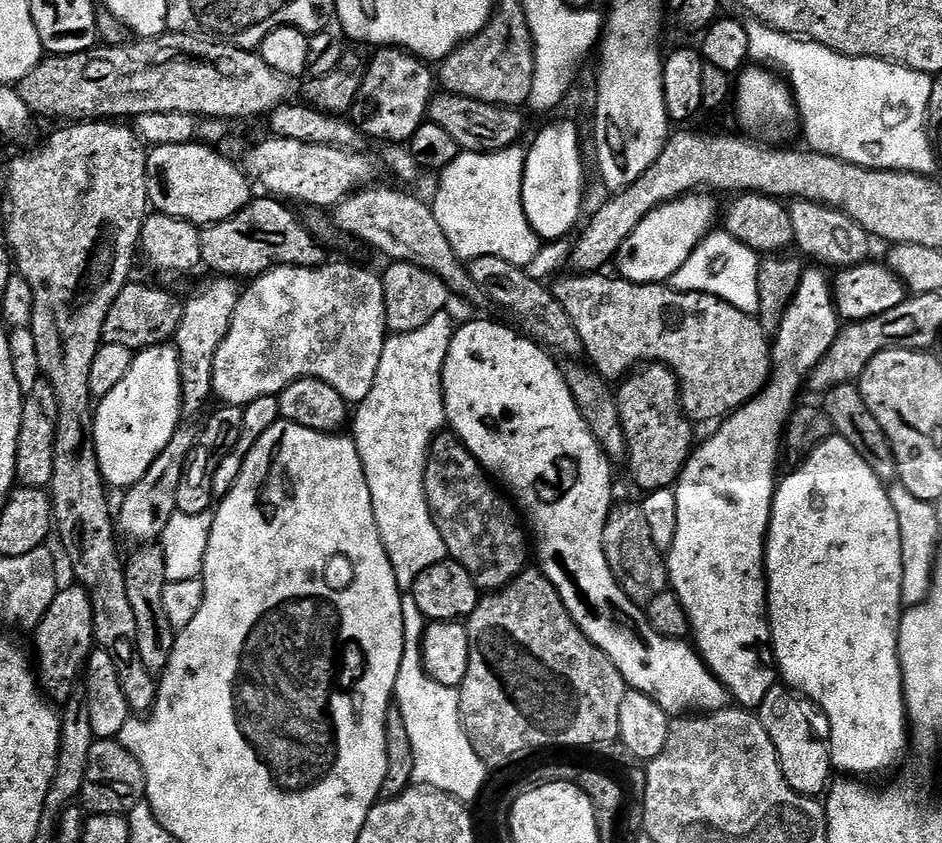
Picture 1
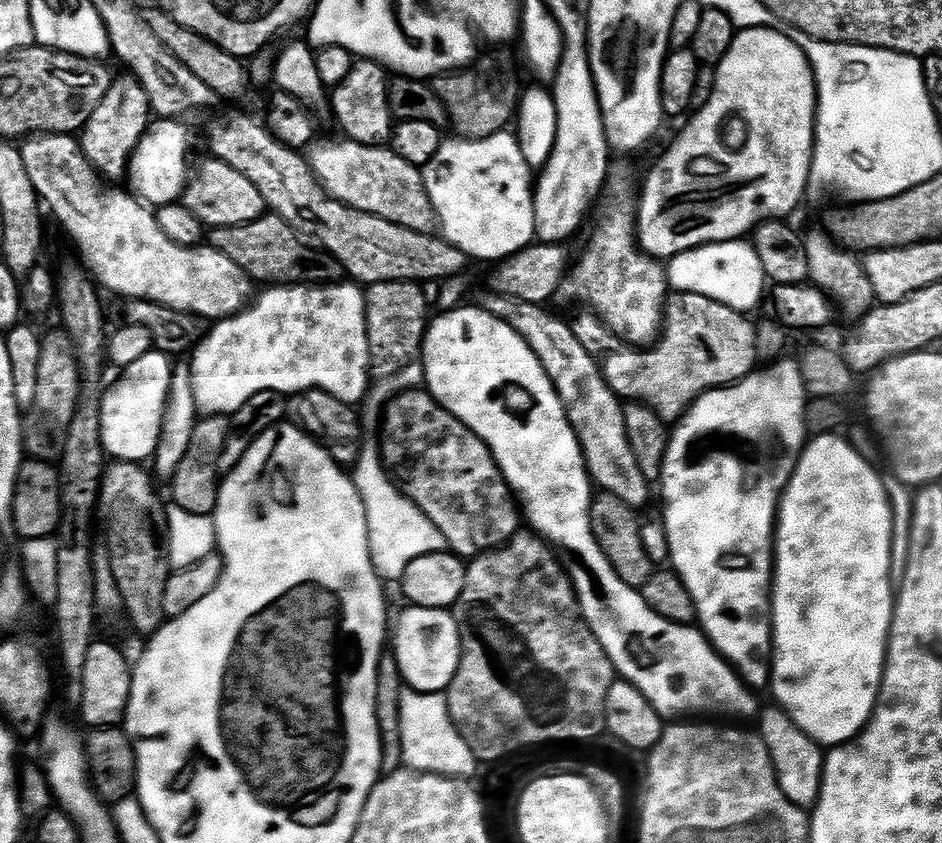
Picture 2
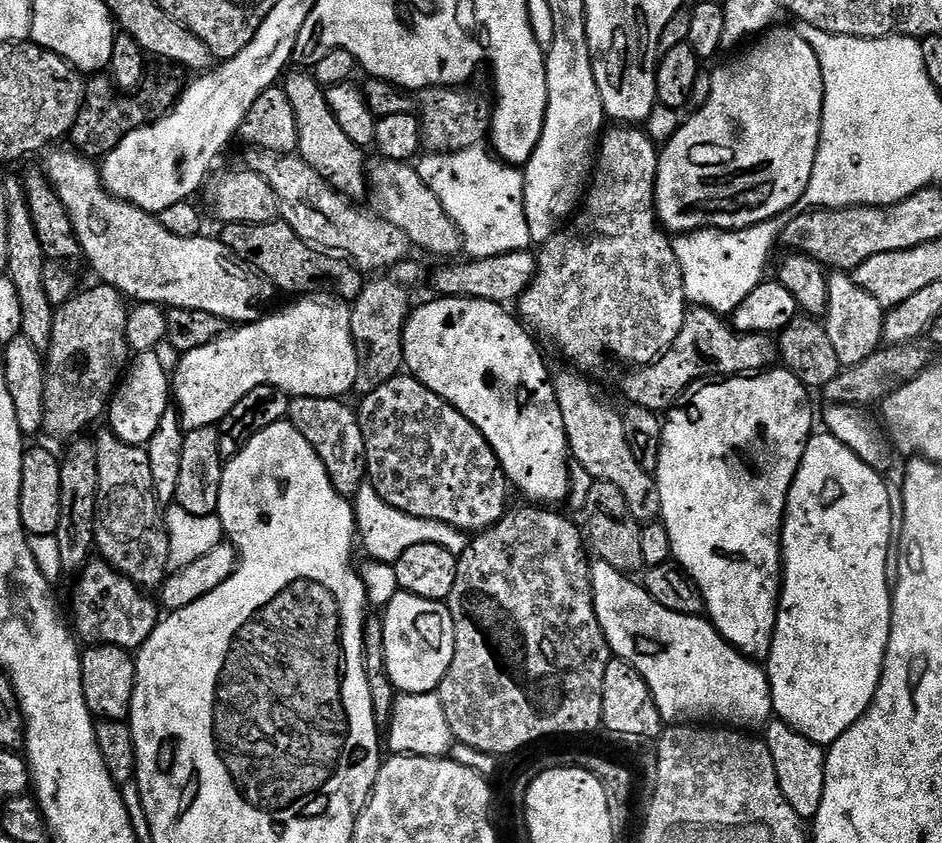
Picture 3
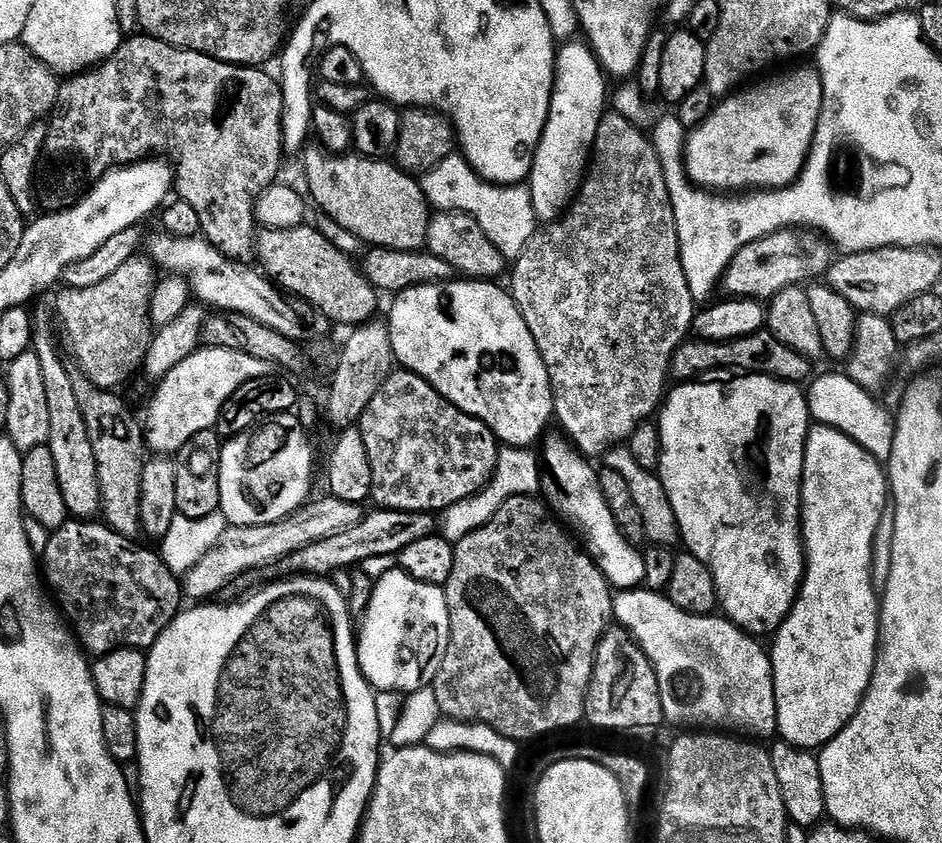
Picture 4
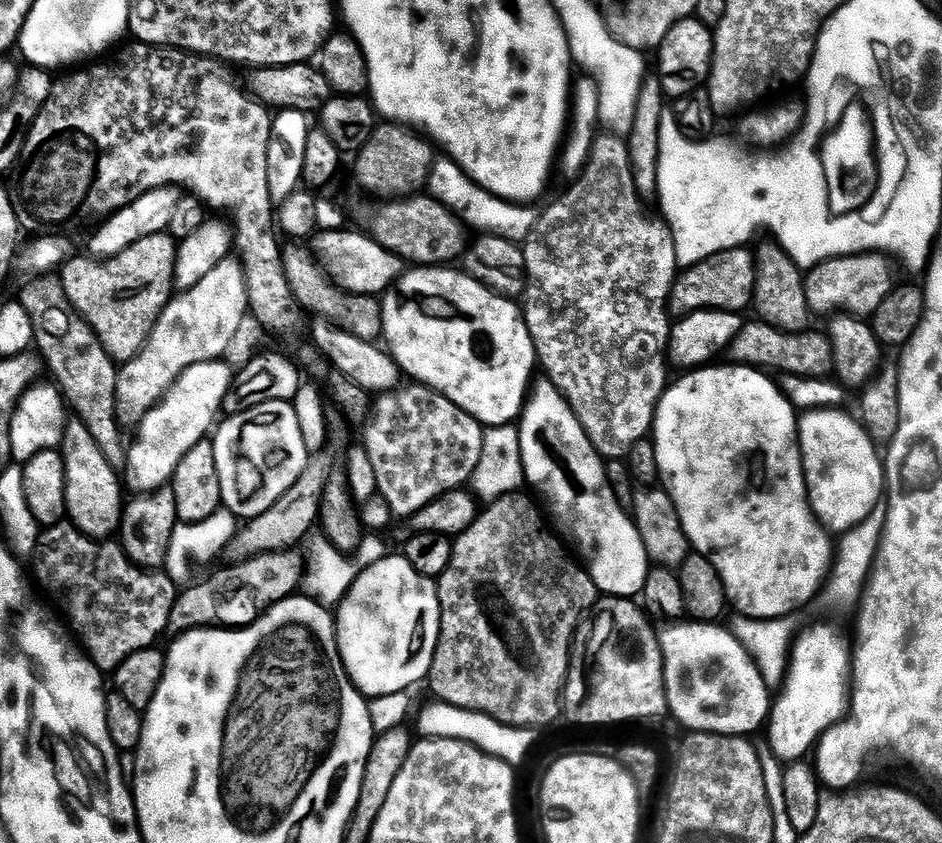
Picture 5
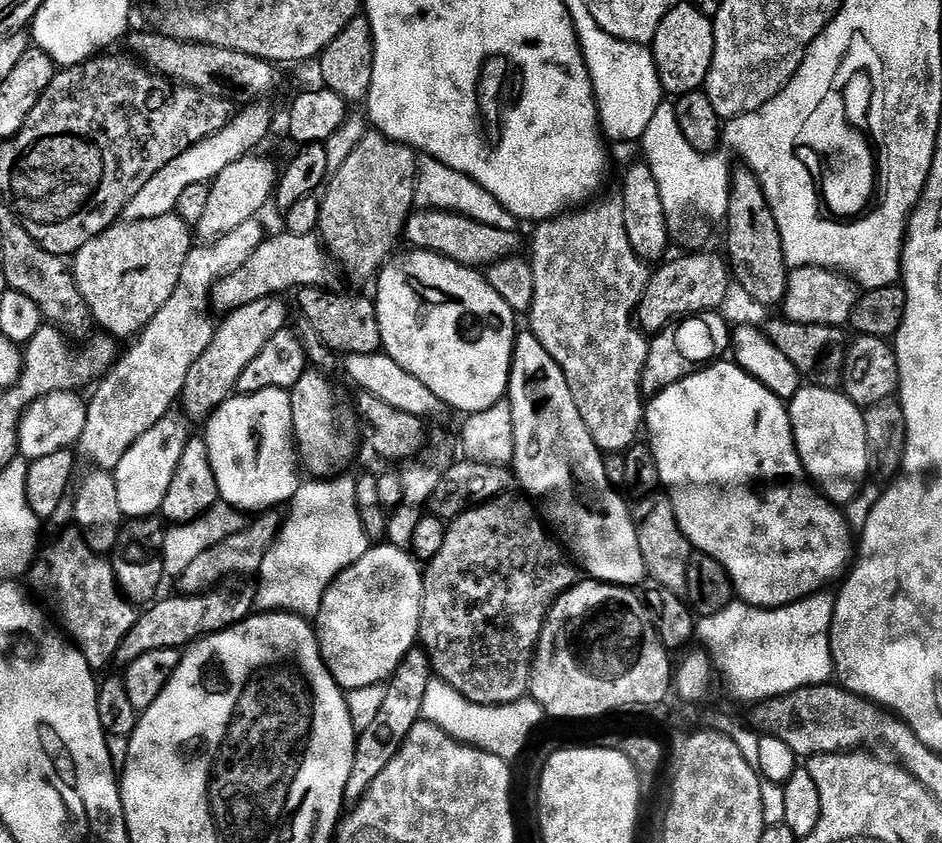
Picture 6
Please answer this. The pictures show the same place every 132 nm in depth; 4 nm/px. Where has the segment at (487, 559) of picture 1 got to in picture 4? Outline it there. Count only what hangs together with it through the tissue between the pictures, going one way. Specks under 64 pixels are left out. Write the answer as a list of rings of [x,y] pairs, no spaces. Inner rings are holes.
[[[394,370],[386,378],[384,387],[374,398],[370,398],[370,406],[366,406],[366,414],[362,414],[358,429],[362,436],[362,441],[366,444],[366,454],[369,455],[370,468],[373,470],[373,486],[371,499],[377,500],[375,503],[382,508],[398,510],[399,512],[430,512],[433,514],[443,513],[444,509],[478,494],[488,484],[488,480],[496,472],[496,454],[498,451],[498,441],[496,436],[478,418],[466,414],[461,408],[455,408],[447,398],[438,394],[421,378],[418,374],[407,370]]]

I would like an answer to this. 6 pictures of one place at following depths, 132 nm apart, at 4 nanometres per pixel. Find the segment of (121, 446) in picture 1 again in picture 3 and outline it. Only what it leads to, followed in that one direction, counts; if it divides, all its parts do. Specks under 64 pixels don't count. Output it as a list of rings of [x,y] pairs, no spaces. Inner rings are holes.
[[[141,352],[131,357],[130,363],[106,409],[110,431],[127,444],[147,445],[149,438],[158,430],[162,414],[170,407],[170,376],[164,373],[161,353]]]

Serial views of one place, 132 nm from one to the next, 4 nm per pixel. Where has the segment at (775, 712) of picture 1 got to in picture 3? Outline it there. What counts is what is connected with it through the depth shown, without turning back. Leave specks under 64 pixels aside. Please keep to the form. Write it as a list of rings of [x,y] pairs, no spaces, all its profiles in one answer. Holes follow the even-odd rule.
[[[779,718],[773,719],[767,725],[762,739],[768,745],[770,758],[774,758],[774,770],[778,774],[778,786],[782,786],[782,794],[786,798],[786,802],[790,802],[790,806],[794,806],[794,814],[798,814],[801,820],[805,822],[815,821],[818,806],[822,806],[822,798],[824,797],[825,749],[821,745],[810,742],[810,738],[798,734]]]

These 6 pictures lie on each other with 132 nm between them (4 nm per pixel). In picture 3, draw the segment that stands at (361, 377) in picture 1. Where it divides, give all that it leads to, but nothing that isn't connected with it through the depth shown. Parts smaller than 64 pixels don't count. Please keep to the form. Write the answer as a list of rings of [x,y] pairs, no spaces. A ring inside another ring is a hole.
[[[300,298],[297,304],[289,306],[285,312],[280,312],[277,316],[268,316],[268,314],[261,315],[260,319],[252,321],[251,324],[243,326],[236,326],[225,331],[223,336],[216,340],[211,340],[206,346],[202,346],[198,350],[190,350],[183,353],[179,357],[180,365],[176,368],[176,376],[171,377],[170,388],[174,393],[174,404],[180,414],[180,423],[184,425],[185,429],[191,430],[193,428],[211,428],[219,425],[221,420],[226,418],[226,414],[230,414],[230,410],[234,410],[234,406],[238,406],[238,402],[242,402],[242,398],[246,398],[246,394],[250,394],[250,390],[254,390],[263,384],[272,384],[275,388],[281,388],[286,393],[293,397],[299,396],[320,396],[320,397],[335,397],[344,398],[346,394],[355,389],[356,379],[360,377],[360,356],[356,353],[356,343],[352,337],[352,310],[347,303],[344,302],[328,302],[332,304],[323,304],[323,299],[320,298]]]

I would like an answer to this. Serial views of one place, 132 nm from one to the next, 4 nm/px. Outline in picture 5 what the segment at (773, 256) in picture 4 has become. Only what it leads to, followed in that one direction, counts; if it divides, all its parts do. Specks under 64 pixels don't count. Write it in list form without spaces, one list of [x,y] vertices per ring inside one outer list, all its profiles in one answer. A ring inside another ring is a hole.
[[[747,247],[731,248],[725,252],[714,254],[693,268],[684,268],[676,277],[676,285],[672,287],[670,308],[673,313],[689,314],[704,312],[711,309],[713,312],[743,313],[743,308],[753,303],[756,294],[756,258]]]

